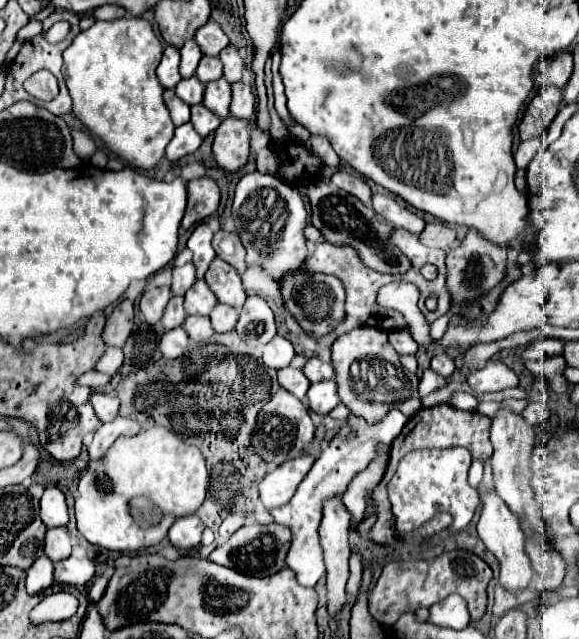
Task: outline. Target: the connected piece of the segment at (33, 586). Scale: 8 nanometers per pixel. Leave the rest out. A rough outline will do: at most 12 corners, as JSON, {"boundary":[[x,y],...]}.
{"boundary":[[41,555],[29,569],[25,587],[31,595],[53,583],[53,561]]}

